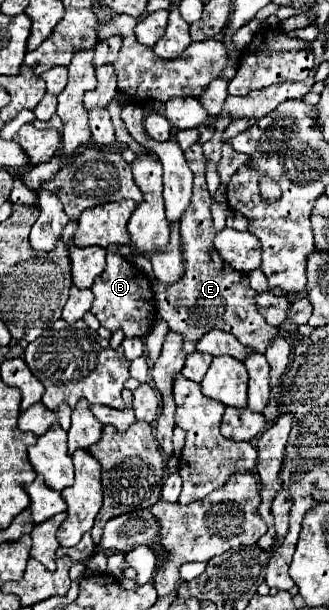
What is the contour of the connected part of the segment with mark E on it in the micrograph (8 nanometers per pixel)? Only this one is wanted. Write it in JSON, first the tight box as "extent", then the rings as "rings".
{"extent":[155,145,277,353],"rings":[[[191,145],[185,151],[185,159],[195,175],[191,203],[181,217],[181,251],[185,253],[185,273],[181,275],[181,281],[177,281],[177,285],[161,285],[161,281],[155,283],[159,317],[169,323],[169,329],[179,329],[179,333],[185,337],[185,353],[193,353],[197,341],[211,329],[229,331],[239,337],[241,343],[253,345],[257,353],[265,353],[269,341],[277,337],[277,327],[271,327],[257,311],[257,293],[251,289],[247,273],[237,273],[215,251],[213,240],[216,229],[211,219],[211,195],[205,183],[205,157],[201,145]]]}

